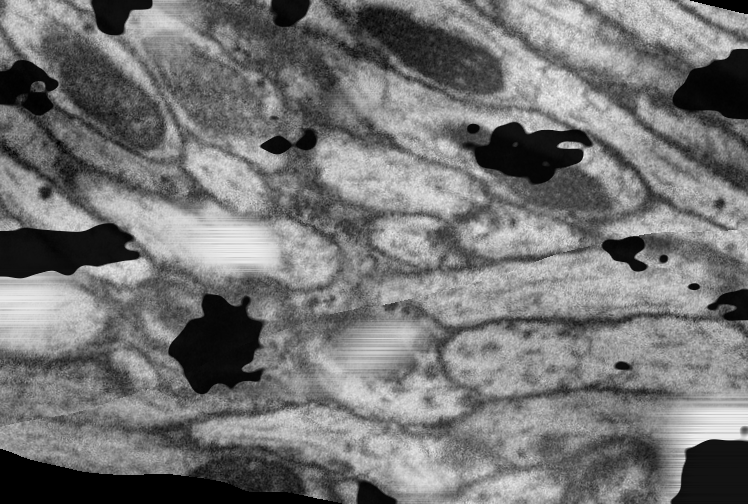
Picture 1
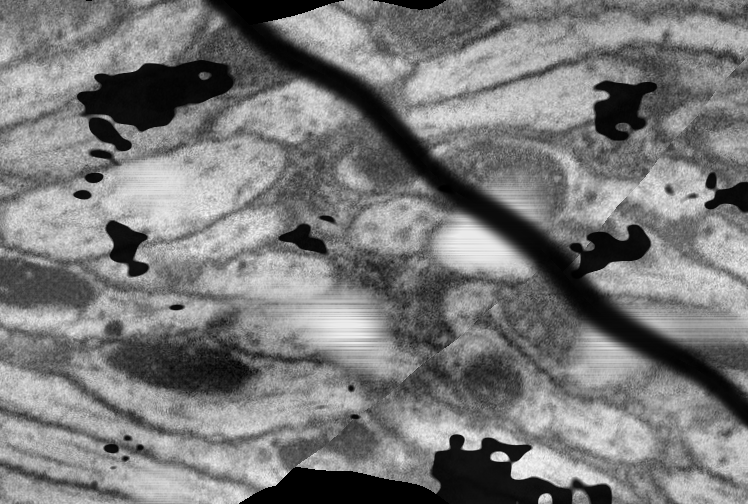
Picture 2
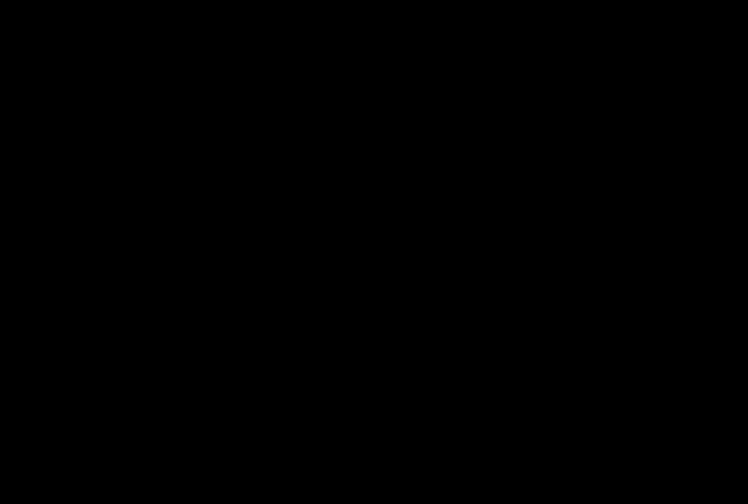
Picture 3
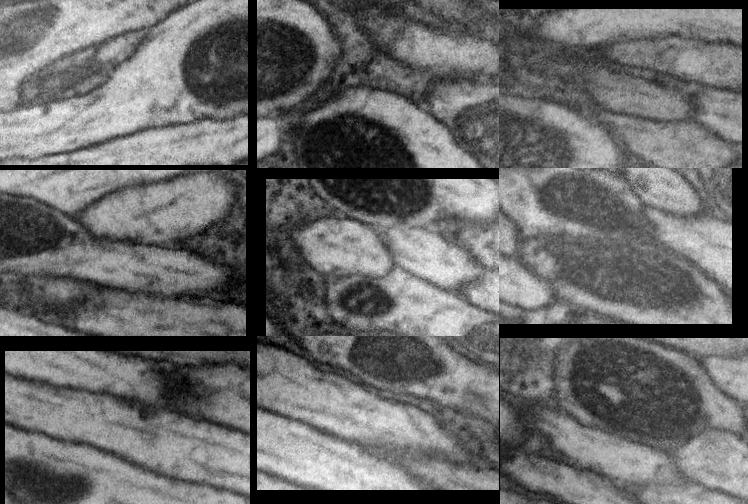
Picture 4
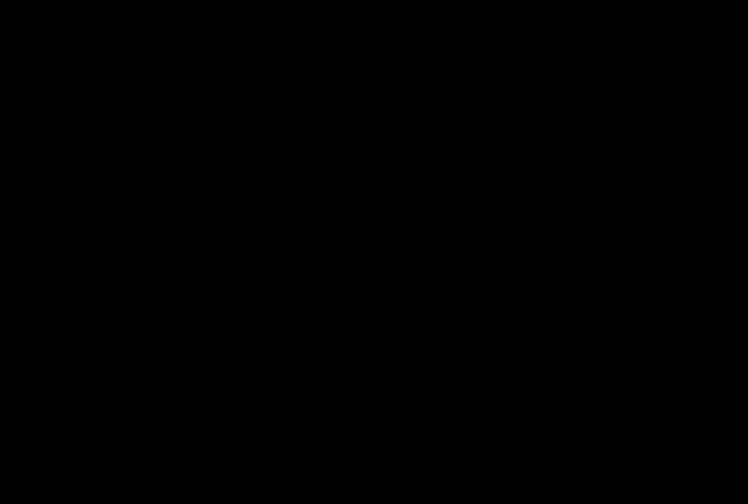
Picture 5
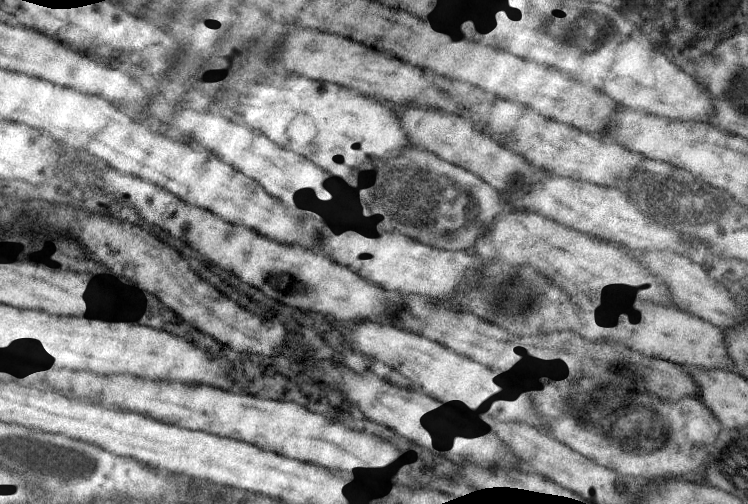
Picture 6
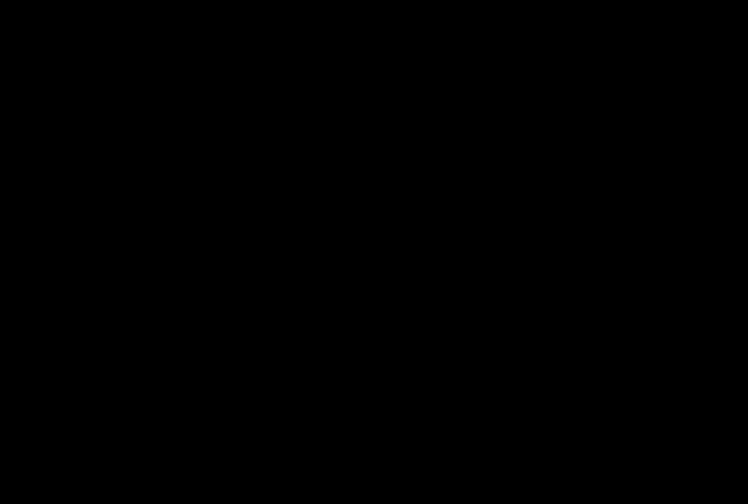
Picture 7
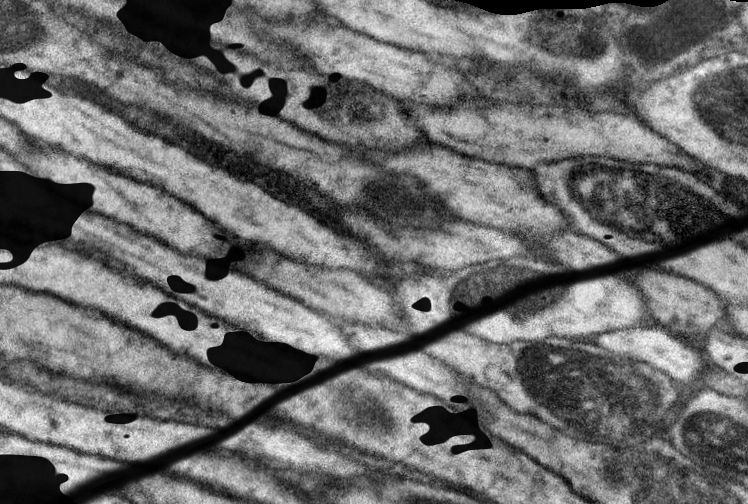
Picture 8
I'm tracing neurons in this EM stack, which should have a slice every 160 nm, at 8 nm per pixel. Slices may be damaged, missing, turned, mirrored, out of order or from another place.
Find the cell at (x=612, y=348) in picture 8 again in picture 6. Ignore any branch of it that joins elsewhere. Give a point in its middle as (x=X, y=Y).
(x=737, y=403)

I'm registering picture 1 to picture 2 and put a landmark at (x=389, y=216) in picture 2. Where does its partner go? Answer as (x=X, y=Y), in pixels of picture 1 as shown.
(x=343, y=275)

